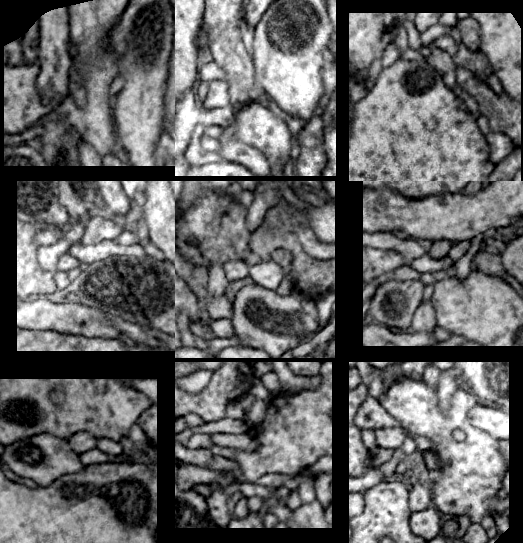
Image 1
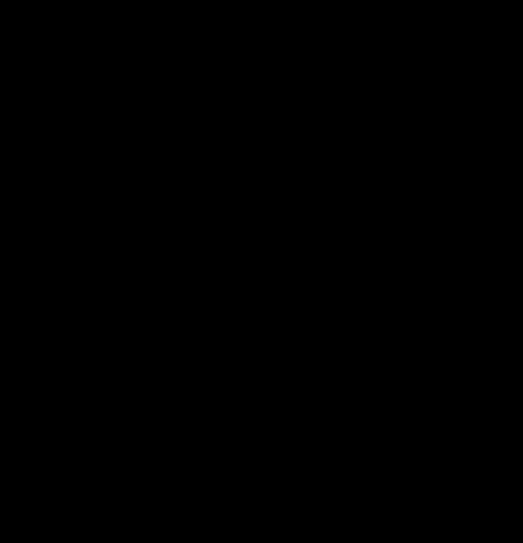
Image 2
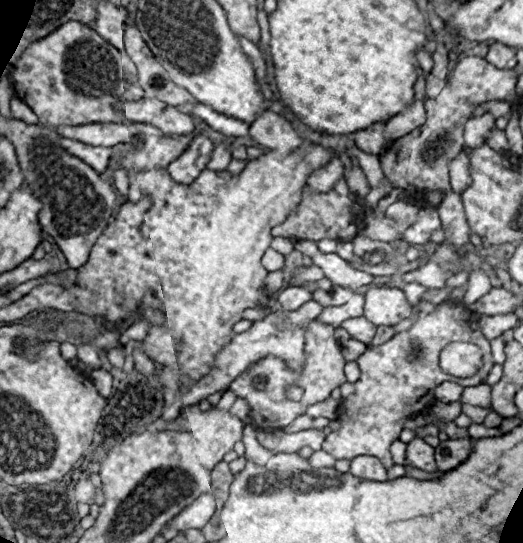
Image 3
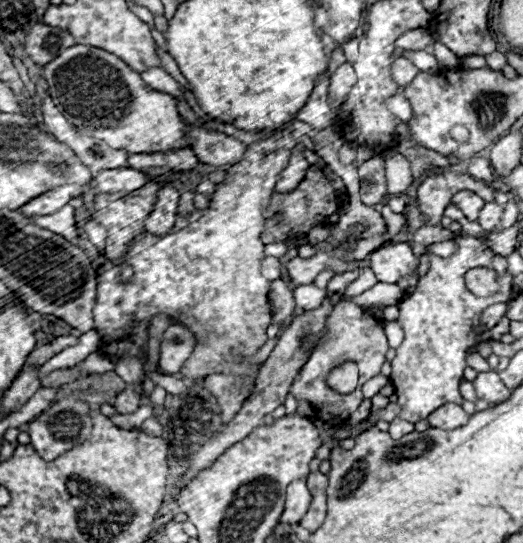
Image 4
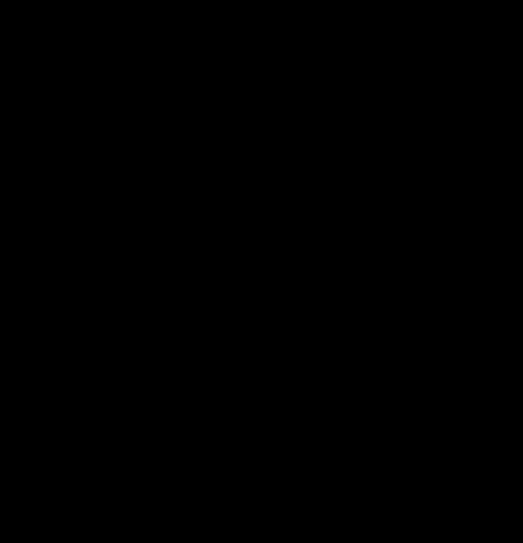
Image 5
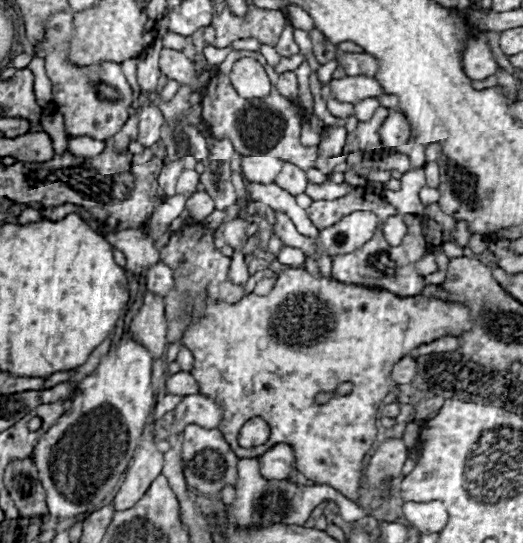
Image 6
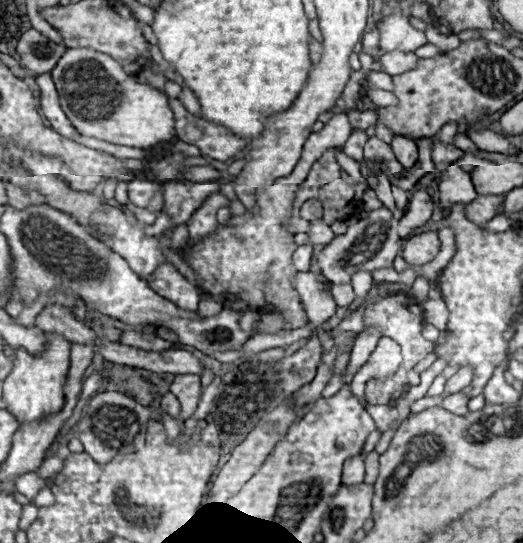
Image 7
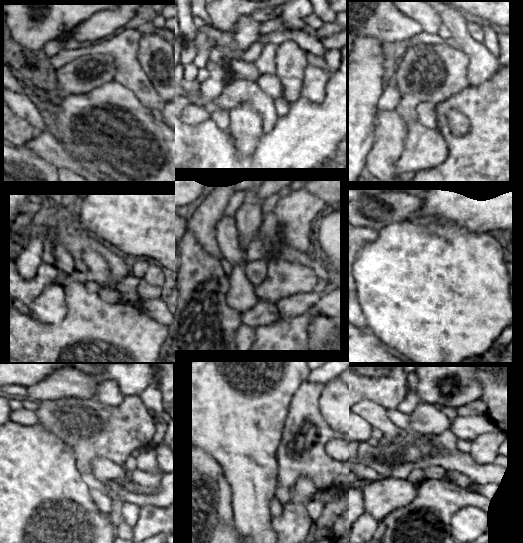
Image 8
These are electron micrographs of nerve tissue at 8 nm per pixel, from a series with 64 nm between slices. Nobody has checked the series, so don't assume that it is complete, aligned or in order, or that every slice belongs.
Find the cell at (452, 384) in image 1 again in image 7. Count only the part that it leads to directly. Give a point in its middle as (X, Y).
(485, 140)

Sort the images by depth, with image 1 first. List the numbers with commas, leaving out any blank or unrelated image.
1, 7, 4, 3, 6, 8

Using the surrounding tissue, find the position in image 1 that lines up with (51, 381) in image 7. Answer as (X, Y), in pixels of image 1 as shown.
(26, 105)

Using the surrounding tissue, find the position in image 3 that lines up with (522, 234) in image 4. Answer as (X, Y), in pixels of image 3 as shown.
(512, 330)

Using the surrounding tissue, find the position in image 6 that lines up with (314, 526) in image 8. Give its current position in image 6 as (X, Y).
(474, 255)

